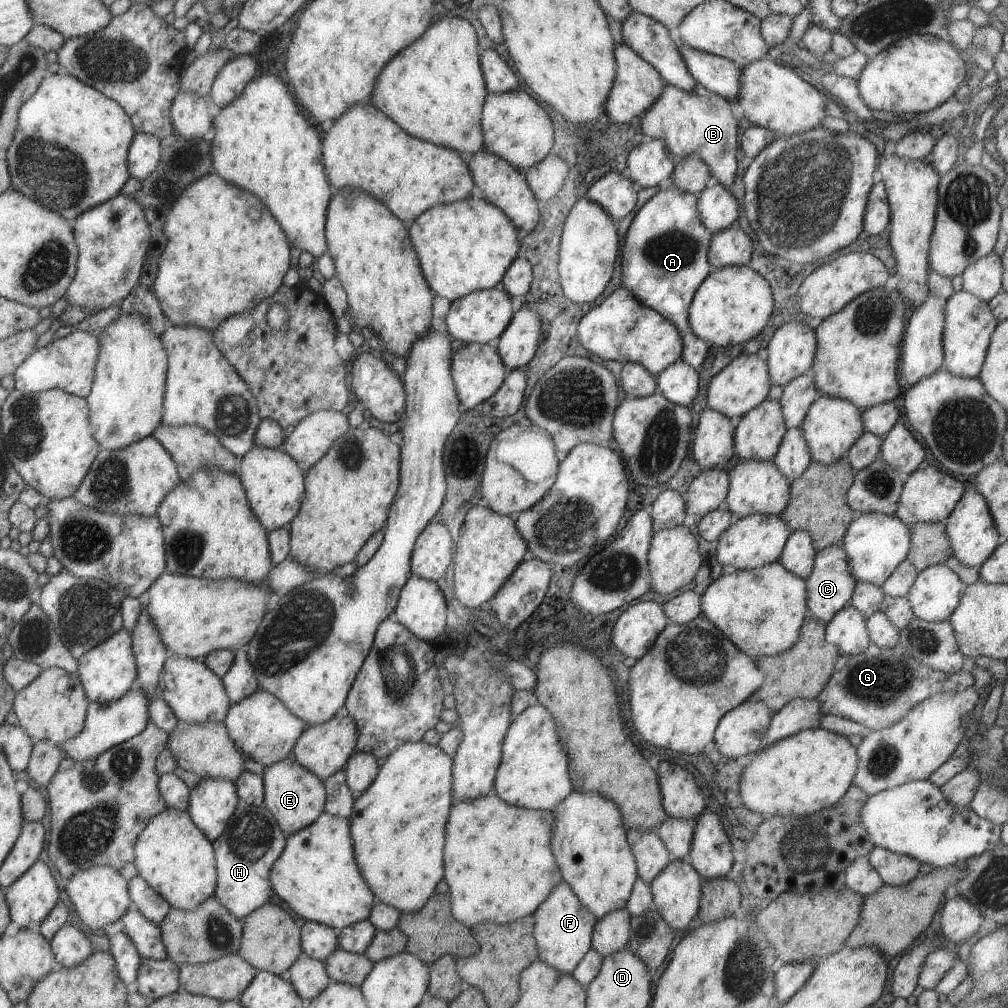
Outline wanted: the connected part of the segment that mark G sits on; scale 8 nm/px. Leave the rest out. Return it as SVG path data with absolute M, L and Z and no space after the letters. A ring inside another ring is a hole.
M870 643L859 654L839 654L829 680L816 699L821 714L845 717L876 731L895 724L918 702L931 695L964 691L976 682L970 672L962 669L950 675L933 670L911 658L899 645L879 648L875 643Z

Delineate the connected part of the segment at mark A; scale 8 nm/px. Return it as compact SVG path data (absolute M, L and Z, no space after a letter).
M673 183L665 190L658 190L637 210L624 237L621 248L621 280L634 297L645 306L656 310L663 318L675 325L682 338L682 355L680 356L691 367L701 366L709 342L695 336L688 321L688 308L695 289L701 281L713 271L724 266L747 266L751 256L751 240L741 227L724 228L713 233L701 222L697 207L696 195L680 191Z

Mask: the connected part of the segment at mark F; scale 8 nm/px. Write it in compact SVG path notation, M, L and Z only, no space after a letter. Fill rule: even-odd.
M561 880L532 912L533 938L538 950L538 960L558 971L569 973L590 949L590 938L596 918L575 896L567 882Z

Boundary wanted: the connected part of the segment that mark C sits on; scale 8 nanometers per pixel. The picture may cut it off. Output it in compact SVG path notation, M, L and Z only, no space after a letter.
M831 545L816 551L811 574L806 578L808 615L827 624L835 612L849 604L855 583L841 545Z

